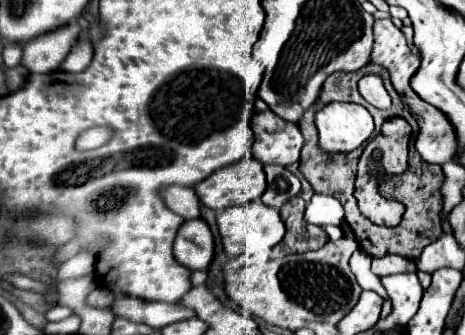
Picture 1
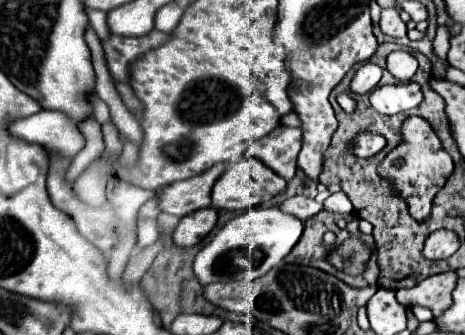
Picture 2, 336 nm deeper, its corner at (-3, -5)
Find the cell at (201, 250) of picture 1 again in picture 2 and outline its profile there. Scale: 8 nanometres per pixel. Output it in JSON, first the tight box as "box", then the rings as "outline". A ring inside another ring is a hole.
{"box":[173,208,217,248],"outline":[[[203,208],[195,210],[195,214],[185,216],[175,232],[173,232],[173,244],[179,248],[191,248],[197,246],[215,226],[217,222],[217,210],[215,208]]]}

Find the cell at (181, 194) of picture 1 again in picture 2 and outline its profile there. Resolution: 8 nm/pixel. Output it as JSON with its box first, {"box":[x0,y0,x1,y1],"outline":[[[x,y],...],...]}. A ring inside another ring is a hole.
{"box":[159,164,225,216],"outline":[[[215,164],[211,170],[173,182],[159,190],[159,210],[173,216],[187,216],[195,210],[211,206],[211,188],[215,180],[223,174],[225,164]]]}

